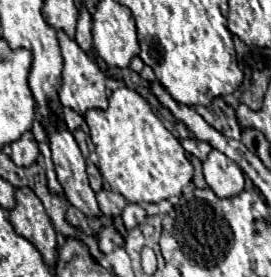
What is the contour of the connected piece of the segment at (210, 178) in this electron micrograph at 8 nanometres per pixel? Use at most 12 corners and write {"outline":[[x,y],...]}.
{"outline":[[219,150],[203,162],[209,188],[233,198],[245,188],[241,168]]}

